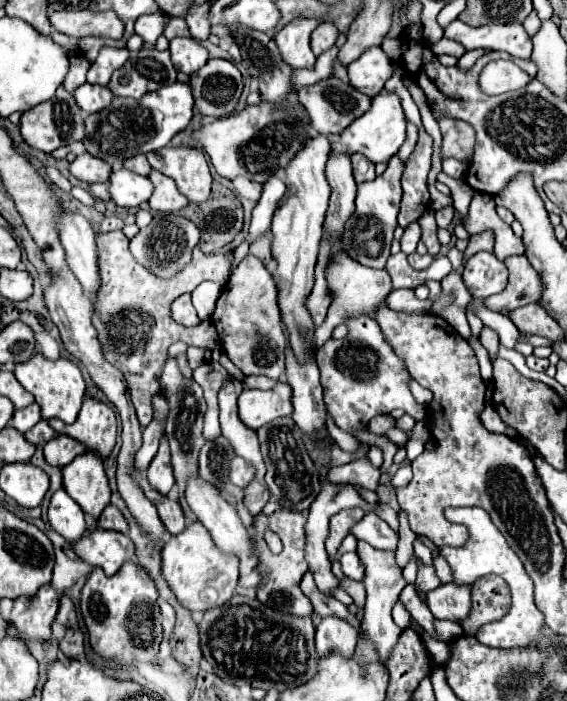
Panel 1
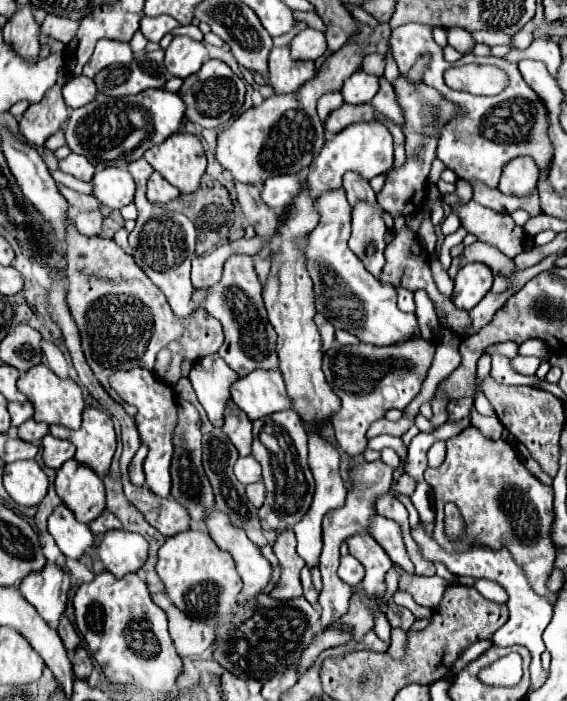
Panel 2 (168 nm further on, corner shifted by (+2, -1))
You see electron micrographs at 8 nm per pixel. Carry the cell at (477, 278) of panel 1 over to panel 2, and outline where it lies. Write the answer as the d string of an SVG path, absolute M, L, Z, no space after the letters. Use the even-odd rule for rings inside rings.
M483 263L465 265L453 279L455 287L451 293L451 301L457 309L469 311L473 309L491 289L493 271Z

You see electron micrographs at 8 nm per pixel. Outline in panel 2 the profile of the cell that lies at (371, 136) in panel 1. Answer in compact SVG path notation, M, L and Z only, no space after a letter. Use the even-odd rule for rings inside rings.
M353 123L345 127L341 133L335 135L335 139L327 141L321 149L321 153L313 159L309 165L309 175L307 175L307 185L311 191L313 199L319 199L319 195L327 191L337 191L341 189L341 177L347 171L359 173L363 179L373 179L377 175L383 175L391 169L393 165L393 137L389 129L383 123Z

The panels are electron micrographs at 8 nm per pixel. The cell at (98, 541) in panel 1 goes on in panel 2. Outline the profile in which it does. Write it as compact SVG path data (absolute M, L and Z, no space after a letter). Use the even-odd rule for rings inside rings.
M107 531L101 545L95 549L105 569L115 577L139 571L149 557L149 543L139 533Z

